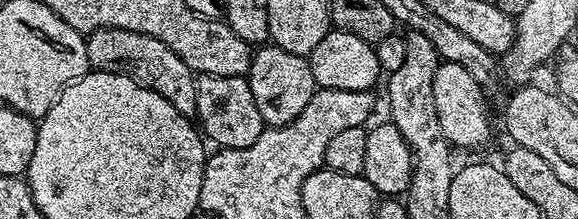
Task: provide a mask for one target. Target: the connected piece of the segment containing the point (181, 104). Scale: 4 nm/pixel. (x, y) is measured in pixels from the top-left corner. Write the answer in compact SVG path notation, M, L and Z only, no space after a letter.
M101 28L97 32L89 33L85 44L87 45L87 61L92 70L119 73L123 77L131 77L139 85L159 93L159 97L167 97L167 101L171 101L171 105L175 105L179 113L190 117L196 116L197 75L163 41L156 40L147 33Z

